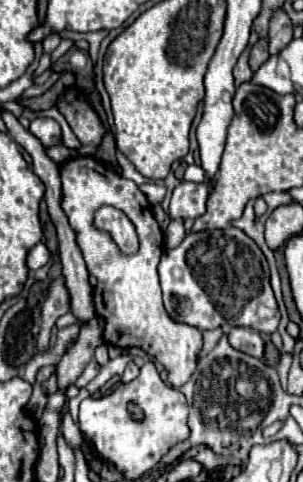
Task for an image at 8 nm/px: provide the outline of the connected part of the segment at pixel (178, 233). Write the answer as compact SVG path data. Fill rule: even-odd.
M172 220L168 224L168 248L176 248L182 240L184 240L186 232L184 232L184 226L180 220Z

